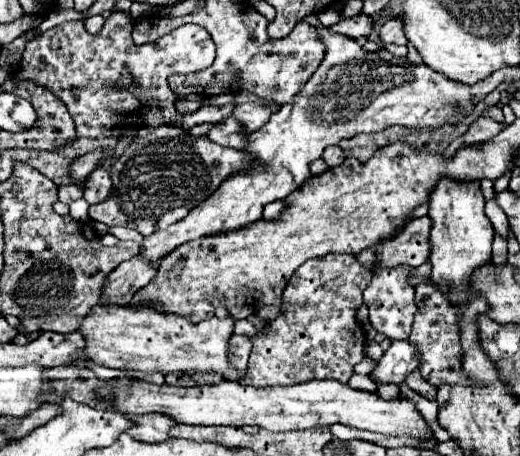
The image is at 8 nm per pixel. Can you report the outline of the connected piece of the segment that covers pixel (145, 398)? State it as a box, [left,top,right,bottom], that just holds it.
[112,379,434,439]

